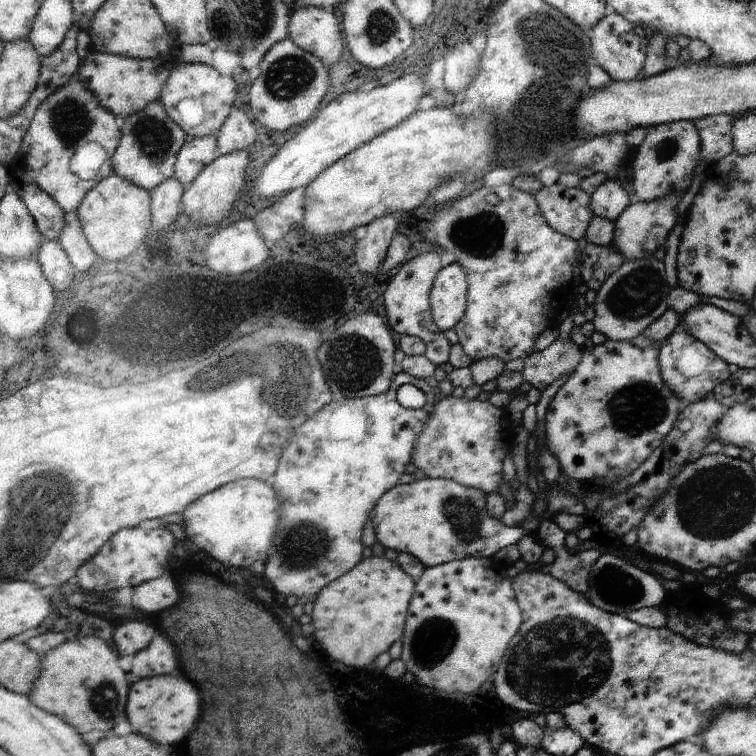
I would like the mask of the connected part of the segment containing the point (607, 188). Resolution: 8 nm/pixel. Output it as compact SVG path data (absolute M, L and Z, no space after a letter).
M613 172L607 174L607 180L603 184L599 184L599 188L591 194L591 206L597 216L613 220L613 222L629 206L629 196L621 188L621 184L613 176Z

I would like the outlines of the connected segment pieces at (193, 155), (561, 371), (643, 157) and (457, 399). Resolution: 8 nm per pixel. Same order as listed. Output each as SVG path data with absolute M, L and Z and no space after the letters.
M219 136L207 138L189 138L185 148L179 154L179 162L175 166L175 178L183 182L185 190L195 184L195 180L203 174L219 158Z
M557 338L541 352L531 352L523 358L523 380L531 384L531 388L537 388L543 392L553 380L567 378L573 374L575 366L581 360L581 342L573 338L571 342L565 342Z
M691 122L659 124L655 128L647 128L643 142L633 150L633 162L631 162L633 194L643 204L651 200L661 200L663 194L671 192L673 182L681 182L691 174L695 166L691 156L697 154L699 154L699 134Z
M457 392L445 396L431 412L431 420L419 434L413 454L413 464L435 480L457 480L463 486L485 490L493 494L499 484L501 460L509 454L505 440L505 428L509 424L509 414L505 408L495 408L483 400L469 400Z

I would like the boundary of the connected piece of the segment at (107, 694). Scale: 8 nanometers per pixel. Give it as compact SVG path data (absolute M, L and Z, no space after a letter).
M85 634L83 638L77 636L63 642L41 658L41 672L29 698L39 708L69 720L81 734L91 730L111 730L121 720L129 718L127 704L131 682L127 672L123 672L119 658L121 654L113 642L107 642L101 636Z

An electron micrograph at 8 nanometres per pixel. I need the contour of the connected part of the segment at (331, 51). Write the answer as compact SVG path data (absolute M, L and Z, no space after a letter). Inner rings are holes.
M299 8L291 14L289 38L307 52L319 56L327 68L335 66L343 56L343 42L339 20L325 8Z

